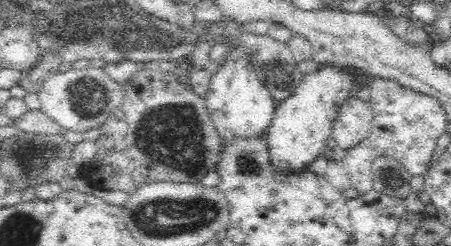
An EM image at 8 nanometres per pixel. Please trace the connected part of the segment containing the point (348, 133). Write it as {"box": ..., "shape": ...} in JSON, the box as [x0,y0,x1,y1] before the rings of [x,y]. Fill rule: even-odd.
{"box":[332,95,374,149],"shape":[[[351,95],[339,108],[337,117],[332,123],[334,145],[349,149],[368,137],[374,113],[369,102]]]}

